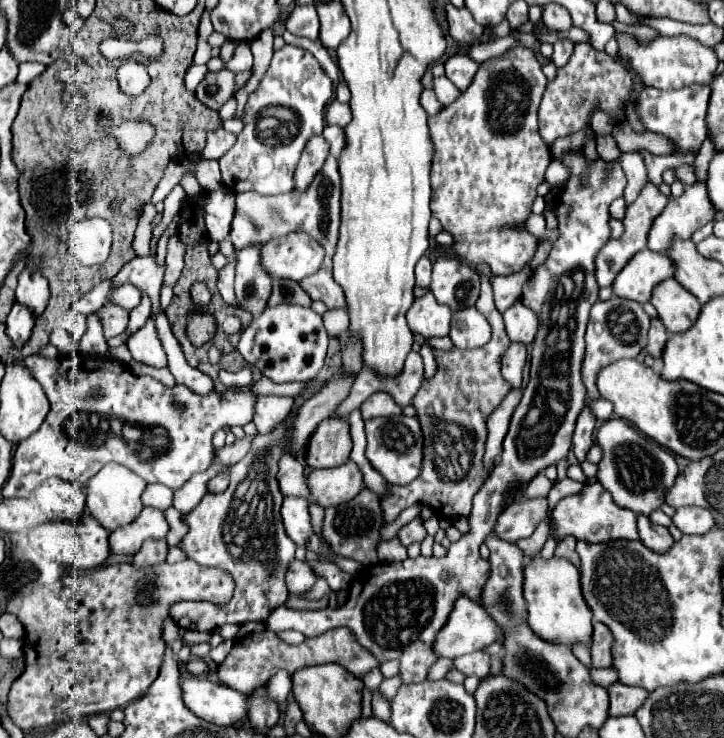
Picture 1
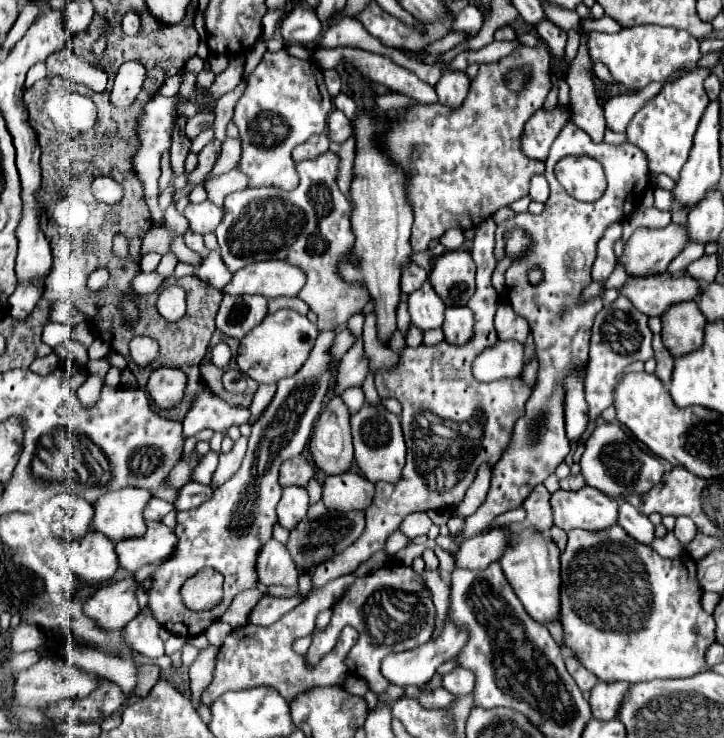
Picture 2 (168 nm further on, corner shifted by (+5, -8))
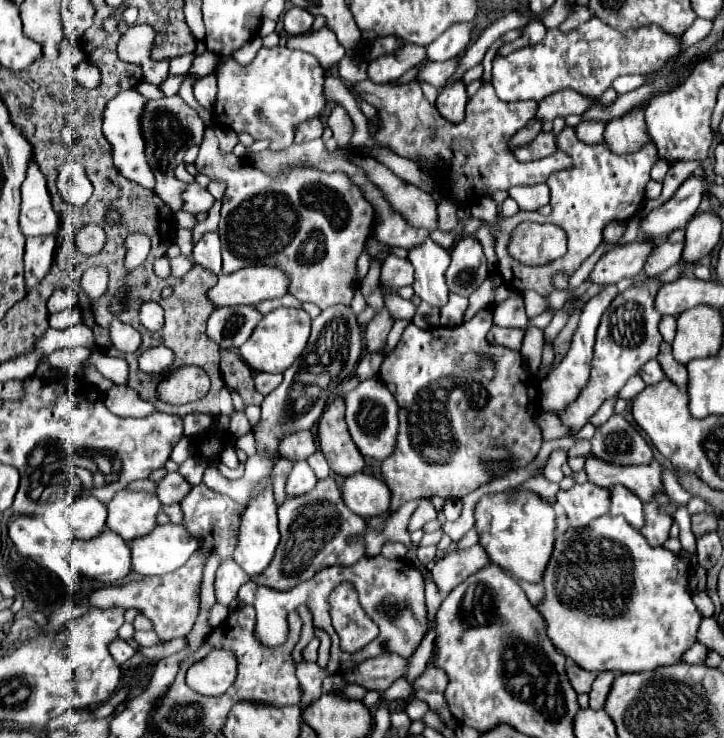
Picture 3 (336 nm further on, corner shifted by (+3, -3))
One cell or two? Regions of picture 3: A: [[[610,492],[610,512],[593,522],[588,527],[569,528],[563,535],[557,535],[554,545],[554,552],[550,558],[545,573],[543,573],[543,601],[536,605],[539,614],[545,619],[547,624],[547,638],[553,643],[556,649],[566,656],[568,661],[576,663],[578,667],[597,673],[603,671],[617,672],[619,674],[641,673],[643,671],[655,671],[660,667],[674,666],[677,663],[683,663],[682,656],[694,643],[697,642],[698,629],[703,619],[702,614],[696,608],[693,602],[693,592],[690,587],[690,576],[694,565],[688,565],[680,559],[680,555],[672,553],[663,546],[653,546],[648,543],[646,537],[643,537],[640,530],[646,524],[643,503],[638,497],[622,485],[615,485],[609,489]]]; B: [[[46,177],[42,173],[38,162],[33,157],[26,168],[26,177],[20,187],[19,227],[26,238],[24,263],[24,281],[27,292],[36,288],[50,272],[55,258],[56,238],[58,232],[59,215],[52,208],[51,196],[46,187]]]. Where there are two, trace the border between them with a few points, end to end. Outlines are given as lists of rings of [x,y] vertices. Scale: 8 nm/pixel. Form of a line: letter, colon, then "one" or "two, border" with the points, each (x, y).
A: two, border (609, 514), (622, 516), (639, 530)
B: two, border (56, 235), (49, 234), (26, 238)

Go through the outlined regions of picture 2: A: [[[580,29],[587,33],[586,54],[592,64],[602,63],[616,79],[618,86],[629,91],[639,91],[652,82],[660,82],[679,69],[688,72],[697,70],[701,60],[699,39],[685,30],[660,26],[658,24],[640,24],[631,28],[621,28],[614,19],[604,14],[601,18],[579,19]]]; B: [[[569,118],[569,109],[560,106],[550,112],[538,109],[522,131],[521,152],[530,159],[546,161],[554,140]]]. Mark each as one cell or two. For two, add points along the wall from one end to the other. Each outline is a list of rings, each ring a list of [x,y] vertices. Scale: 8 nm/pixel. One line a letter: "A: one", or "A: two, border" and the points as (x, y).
A: two, border (621, 28), (614, 33), (596, 30), (587, 33)
B: one

